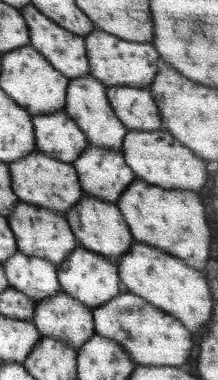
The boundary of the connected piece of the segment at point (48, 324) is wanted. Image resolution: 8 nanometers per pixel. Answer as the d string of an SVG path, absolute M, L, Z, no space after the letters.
M62 292L37 301L30 321L39 335L63 341L76 350L95 334L91 309Z

